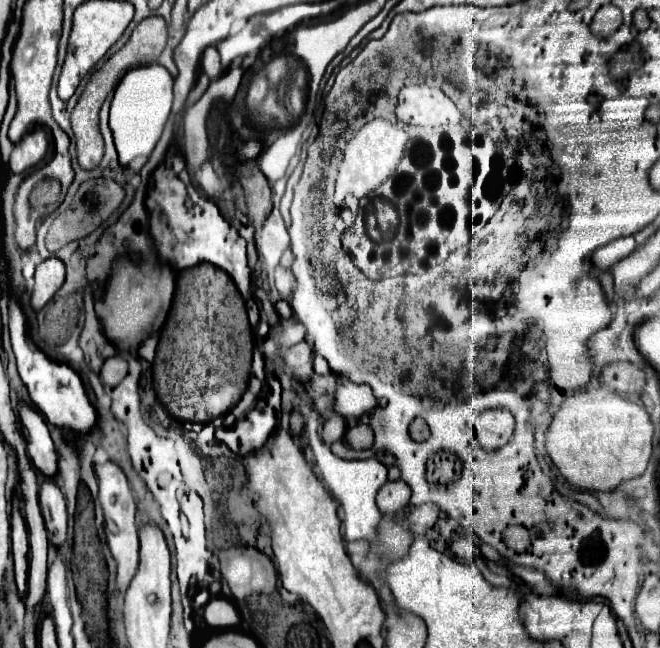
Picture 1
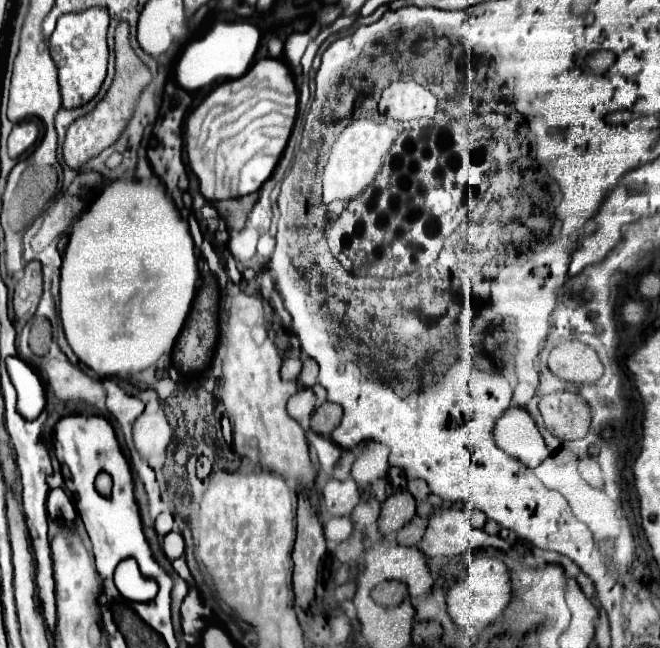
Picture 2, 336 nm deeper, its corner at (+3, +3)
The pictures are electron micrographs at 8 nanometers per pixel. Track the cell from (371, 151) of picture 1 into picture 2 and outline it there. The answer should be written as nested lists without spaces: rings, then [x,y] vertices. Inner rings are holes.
[[[356,119],[354,123],[350,123],[336,139],[324,169],[324,203],[326,205],[334,201],[348,203],[356,195],[360,195],[380,173],[384,159],[390,153],[390,147],[396,141],[396,137],[398,129],[376,123],[372,119]]]

